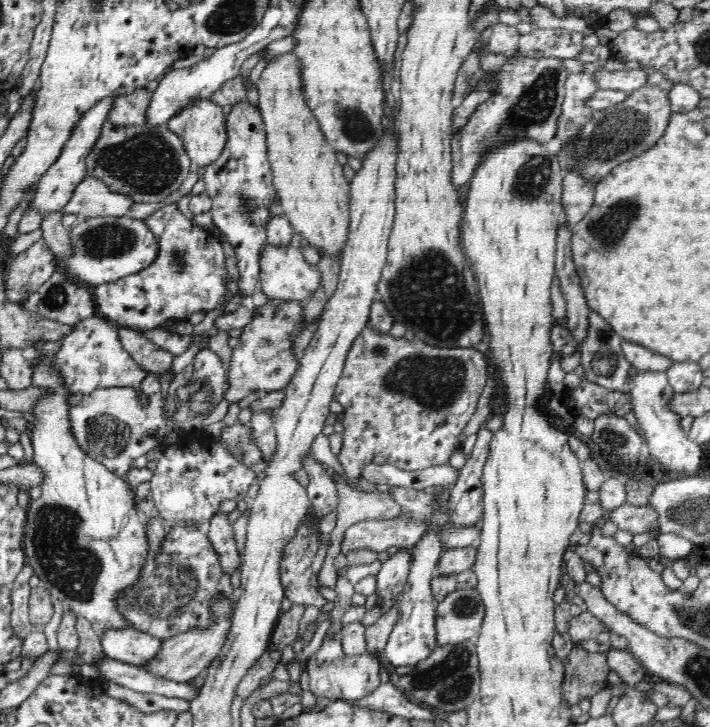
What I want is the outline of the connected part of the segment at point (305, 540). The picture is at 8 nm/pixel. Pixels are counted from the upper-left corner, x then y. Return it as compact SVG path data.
M300 522L294 538L290 539L282 549L279 558L279 573L285 597L292 600L293 604L306 606L326 606L326 599L322 593L312 587L312 562L316 550L320 546L320 536L308 530Z

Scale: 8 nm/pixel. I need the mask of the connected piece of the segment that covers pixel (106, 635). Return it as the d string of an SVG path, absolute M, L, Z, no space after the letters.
M132 626L111 628L100 635L106 657L139 667L156 657L162 644L159 638Z

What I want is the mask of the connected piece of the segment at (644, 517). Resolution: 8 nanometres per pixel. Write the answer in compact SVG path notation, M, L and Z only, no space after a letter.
M624 503L611 510L608 520L616 523L618 530L628 530L634 534L648 533L660 528L658 511L650 506L640 507Z

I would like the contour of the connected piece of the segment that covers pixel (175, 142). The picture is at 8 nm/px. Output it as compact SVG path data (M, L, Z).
M108 119L98 140L86 155L87 175L101 180L114 193L128 195L134 202L162 202L176 192L191 172L192 162L182 139L167 125L115 125Z

